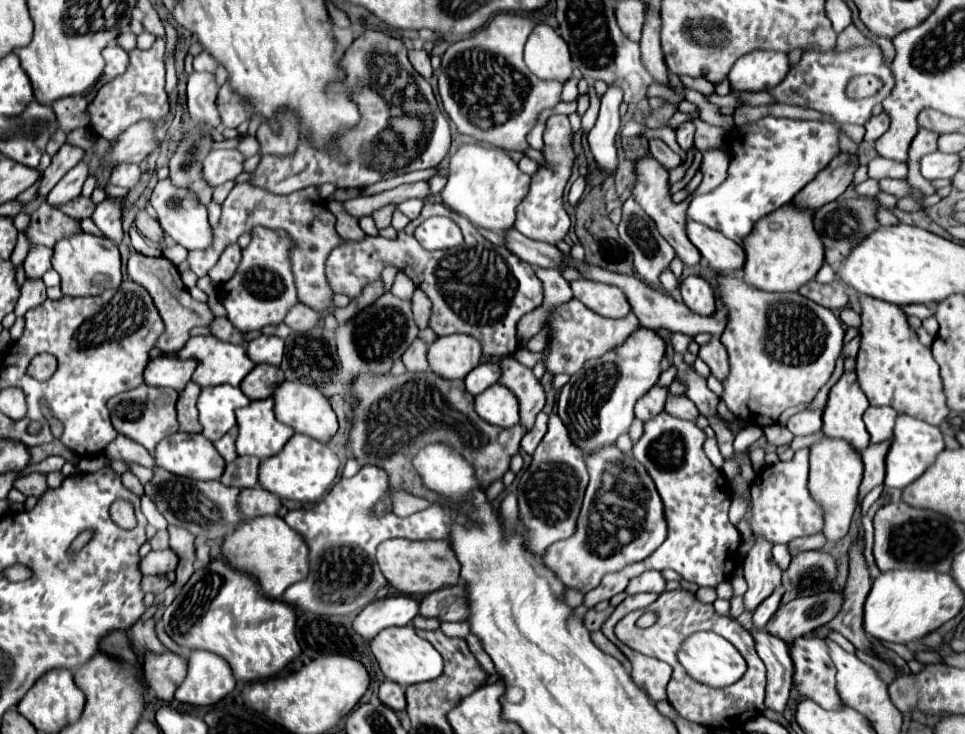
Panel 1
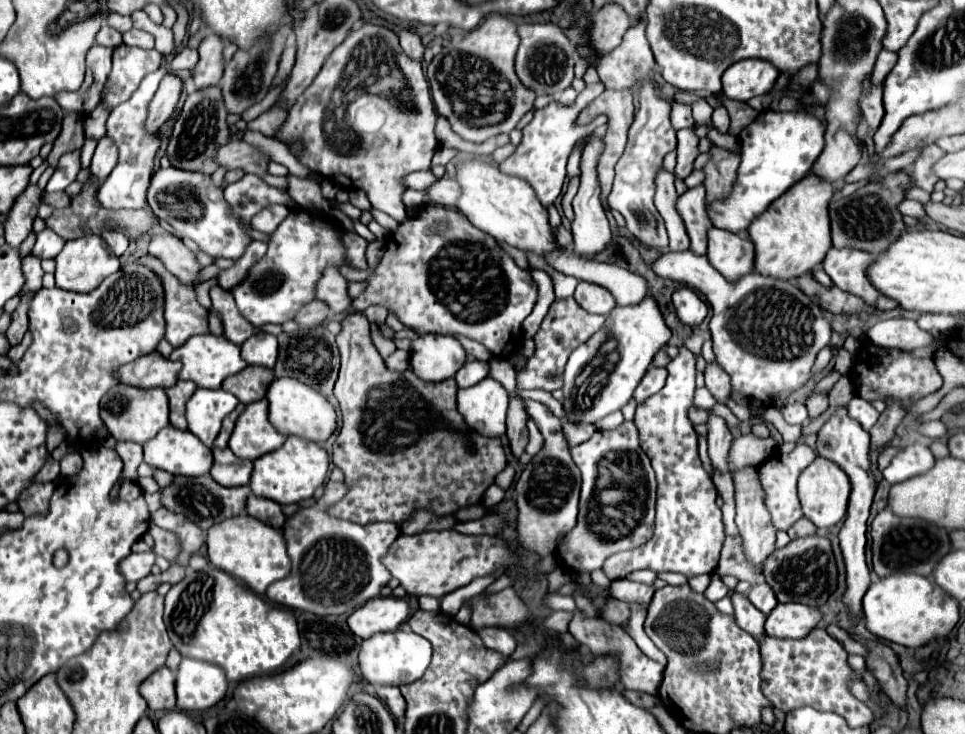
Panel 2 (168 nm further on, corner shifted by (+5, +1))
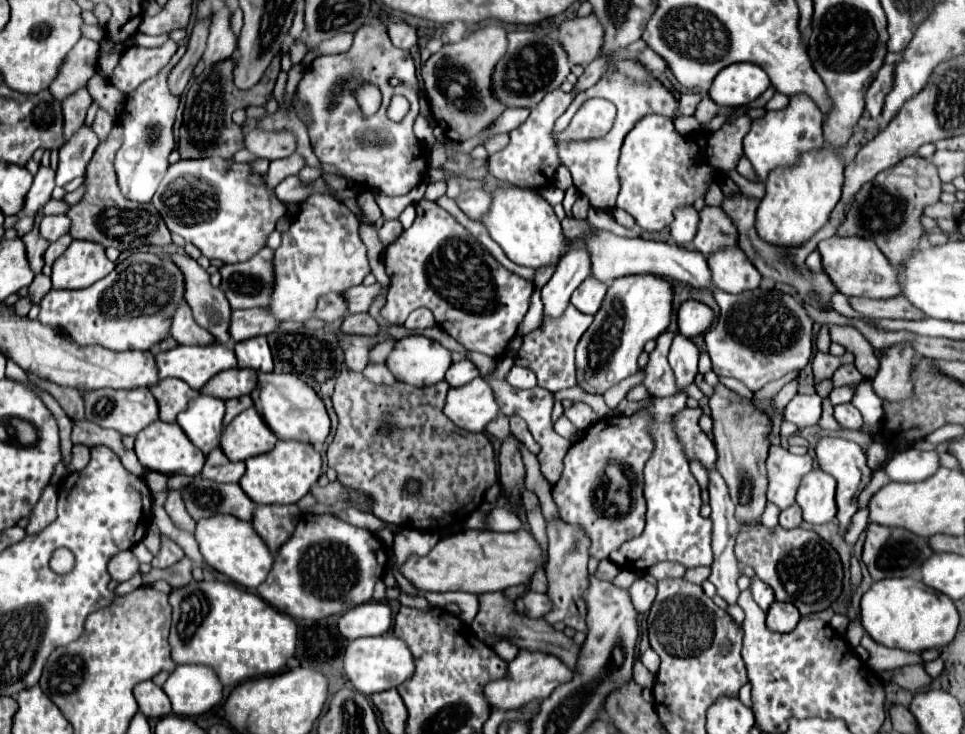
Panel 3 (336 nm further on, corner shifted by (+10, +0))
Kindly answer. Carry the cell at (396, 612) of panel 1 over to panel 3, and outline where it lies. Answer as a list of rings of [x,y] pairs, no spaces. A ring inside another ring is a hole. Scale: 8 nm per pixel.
[[[367,602],[345,612],[339,618],[337,628],[347,640],[361,636],[381,636],[391,628],[391,610],[381,602]]]

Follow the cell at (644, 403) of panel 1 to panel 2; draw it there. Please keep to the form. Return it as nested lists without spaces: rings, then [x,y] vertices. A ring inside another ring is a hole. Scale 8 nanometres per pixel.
[[[650,367],[650,371],[646,373],[646,377],[642,379],[642,383],[640,383],[640,385],[636,387],[636,391],[634,391],[634,401],[636,401],[636,403],[642,403],[646,397],[658,393],[658,391],[664,387],[666,377],[668,377],[666,369]]]

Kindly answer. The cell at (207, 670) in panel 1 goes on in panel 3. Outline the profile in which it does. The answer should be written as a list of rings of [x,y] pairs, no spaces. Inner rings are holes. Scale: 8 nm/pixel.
[[[177,666],[163,690],[177,716],[201,716],[223,698],[223,686],[207,666]]]

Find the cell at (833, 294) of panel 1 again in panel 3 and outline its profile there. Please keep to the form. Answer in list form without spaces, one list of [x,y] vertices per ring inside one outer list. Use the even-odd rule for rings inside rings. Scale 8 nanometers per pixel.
[[[895,296],[889,300],[871,300],[871,298],[849,298],[849,304],[869,316],[869,318],[903,318],[903,320],[923,320],[925,314],[917,312],[905,296]]]

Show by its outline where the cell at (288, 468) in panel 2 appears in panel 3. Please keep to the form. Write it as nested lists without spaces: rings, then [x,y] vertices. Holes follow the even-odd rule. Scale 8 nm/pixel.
[[[279,440],[273,452],[265,456],[253,456],[247,462],[247,470],[239,480],[239,486],[255,504],[295,504],[301,500],[321,474],[321,456],[319,452],[305,442]]]

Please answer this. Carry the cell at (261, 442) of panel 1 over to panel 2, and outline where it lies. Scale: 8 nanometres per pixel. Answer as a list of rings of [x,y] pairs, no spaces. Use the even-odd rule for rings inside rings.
[[[260,399],[246,405],[240,413],[228,447],[236,457],[254,461],[260,455],[278,449],[284,441],[286,437],[268,419],[268,401]]]

